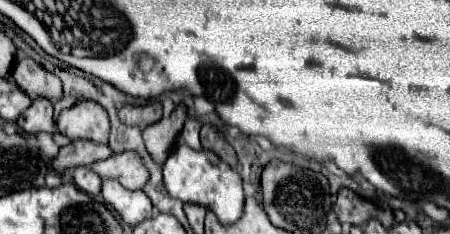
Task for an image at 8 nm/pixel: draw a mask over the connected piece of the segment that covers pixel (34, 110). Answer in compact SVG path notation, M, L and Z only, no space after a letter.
M35 98L31 106L17 118L17 126L23 128L27 134L37 134L37 132L55 132L55 122L53 122L53 106L47 98Z

